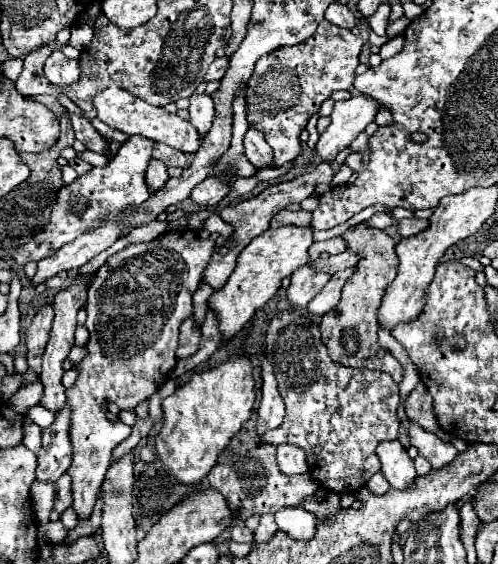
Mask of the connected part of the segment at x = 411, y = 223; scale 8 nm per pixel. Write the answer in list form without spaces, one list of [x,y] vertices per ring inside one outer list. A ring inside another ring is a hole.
[[[403,218],[397,222],[397,228],[399,228],[399,234],[405,238],[405,236],[413,236],[413,234],[419,234],[427,228],[427,220],[419,220],[419,218]]]

